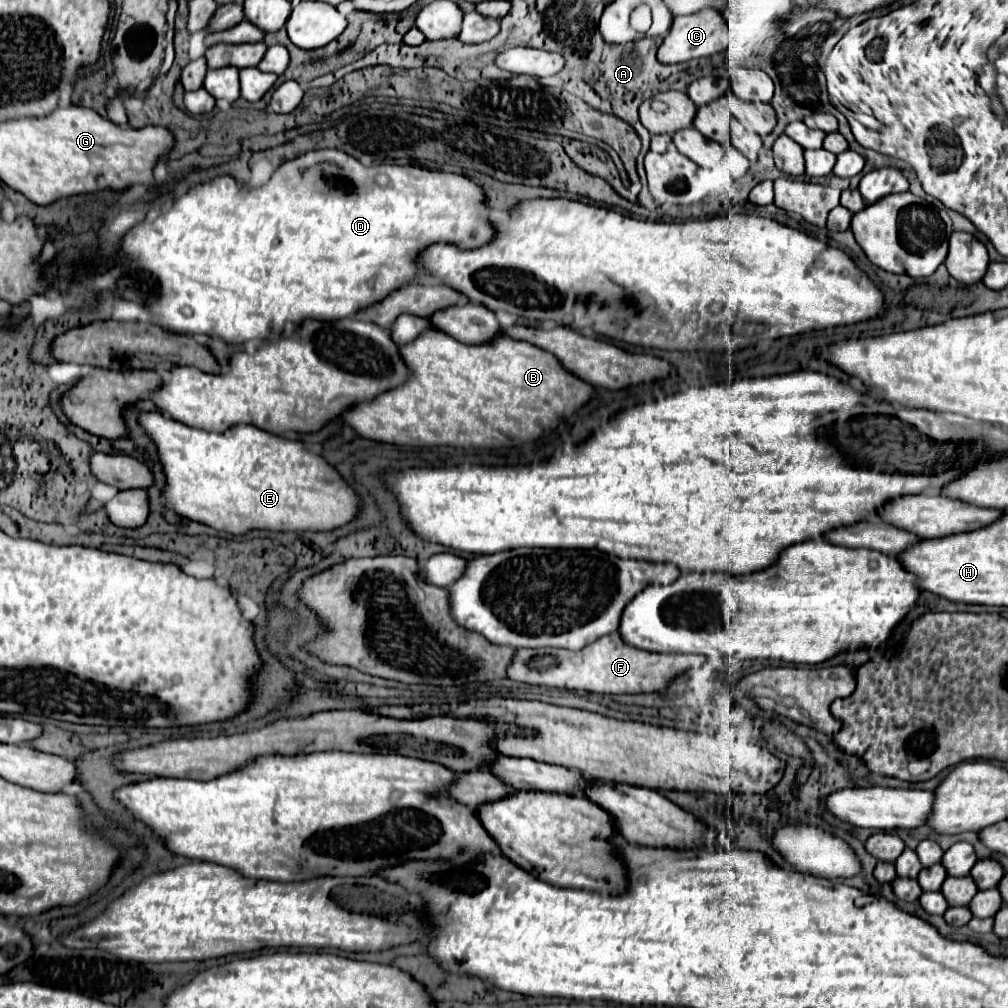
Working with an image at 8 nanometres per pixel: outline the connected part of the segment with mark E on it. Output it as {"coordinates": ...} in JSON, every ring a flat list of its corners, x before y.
{"coordinates":[[157,411,139,413,139,425,157,447,157,457,165,473,161,501,181,517,205,523,217,531,241,535,249,529,329,531,351,521,357,513,357,497,341,481,339,473,321,455,303,449,297,441,281,439,253,425,233,425,225,433,209,433,187,427]]}

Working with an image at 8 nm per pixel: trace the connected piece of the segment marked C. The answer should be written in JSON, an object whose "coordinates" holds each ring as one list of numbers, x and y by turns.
{"coordinates":[[701,9,699,13,693,13,693,15,675,17,669,35,663,39,663,43,657,51,657,59,661,63,683,63,689,59,709,57,709,55,721,53,725,49,721,43,725,29,727,29,727,23,717,9]]}

